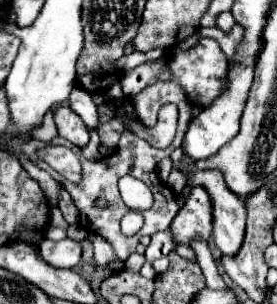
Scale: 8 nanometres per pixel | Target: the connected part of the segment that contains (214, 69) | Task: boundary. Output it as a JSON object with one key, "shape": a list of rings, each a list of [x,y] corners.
{"shape":[[[201,39],[189,51],[171,55],[167,65],[169,65],[171,73],[175,75],[175,81],[179,81],[183,85],[183,89],[193,105],[209,107],[219,97],[219,93],[223,93],[223,89],[227,85],[227,69],[229,69],[227,57],[223,57],[223,51],[219,49],[215,39]]]}

